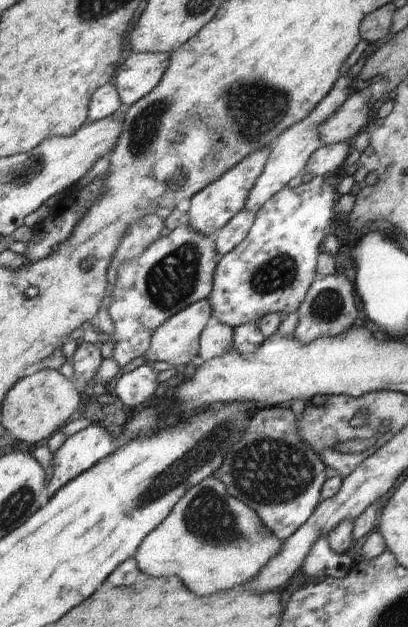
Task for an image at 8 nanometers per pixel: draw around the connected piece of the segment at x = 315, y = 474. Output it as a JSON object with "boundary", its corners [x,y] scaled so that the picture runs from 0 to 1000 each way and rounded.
{"boundary":[[[637,648],[598,695],[571,708],[525,759],[551,770],[569,791],[615,807],[664,850],[699,864],[787,804],[787,780],[804,766],[797,748],[787,729],[740,702],[728,662],[711,651]]]}

